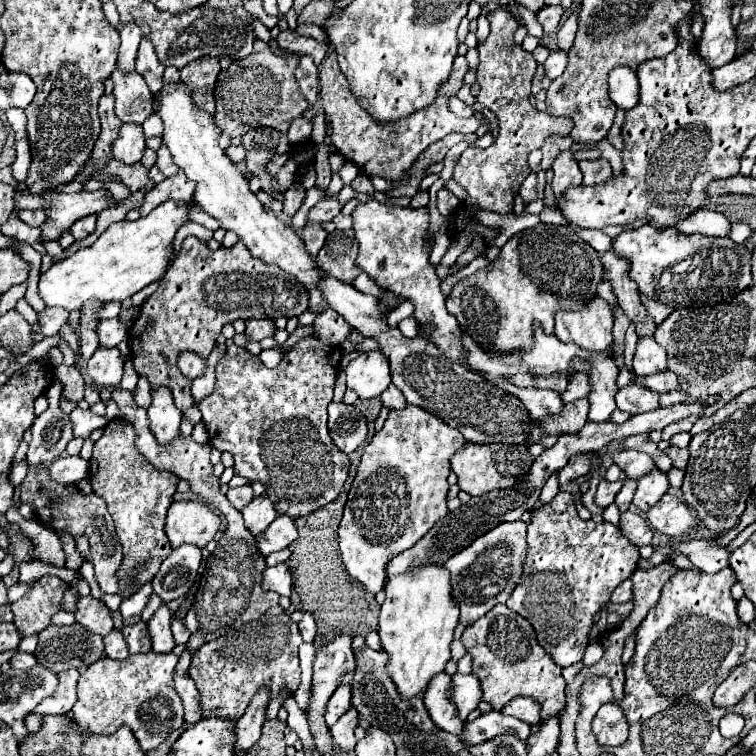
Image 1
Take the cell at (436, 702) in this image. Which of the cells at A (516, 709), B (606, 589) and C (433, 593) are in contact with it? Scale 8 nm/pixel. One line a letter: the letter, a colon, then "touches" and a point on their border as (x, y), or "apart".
A: apart
B: apart
C: touches (430, 680)

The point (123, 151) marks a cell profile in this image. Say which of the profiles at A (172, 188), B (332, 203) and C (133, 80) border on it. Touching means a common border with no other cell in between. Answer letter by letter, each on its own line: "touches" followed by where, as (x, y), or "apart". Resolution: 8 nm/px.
A: apart
B: apart
C: touches (132, 123)

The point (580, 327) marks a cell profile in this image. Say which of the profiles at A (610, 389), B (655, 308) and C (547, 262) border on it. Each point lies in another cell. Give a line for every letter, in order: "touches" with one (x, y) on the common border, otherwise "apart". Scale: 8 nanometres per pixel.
A: touches (602, 354)
B: apart
C: touches (570, 311)

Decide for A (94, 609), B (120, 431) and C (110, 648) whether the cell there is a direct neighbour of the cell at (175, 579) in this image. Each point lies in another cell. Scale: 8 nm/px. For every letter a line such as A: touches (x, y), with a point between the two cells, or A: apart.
A: apart
B: touches (161, 565)
C: apart

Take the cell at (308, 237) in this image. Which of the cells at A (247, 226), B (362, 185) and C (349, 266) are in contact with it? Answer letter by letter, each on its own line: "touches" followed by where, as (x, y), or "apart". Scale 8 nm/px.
A: touches (305, 247)
B: apart
C: touches (322, 246)

